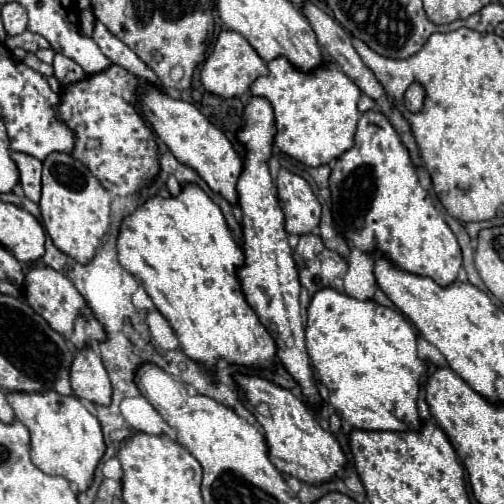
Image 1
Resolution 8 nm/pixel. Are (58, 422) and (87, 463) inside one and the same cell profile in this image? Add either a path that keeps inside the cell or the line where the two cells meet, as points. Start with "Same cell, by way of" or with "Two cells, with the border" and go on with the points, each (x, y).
Same cell, by way of (70, 444), (89, 449)

